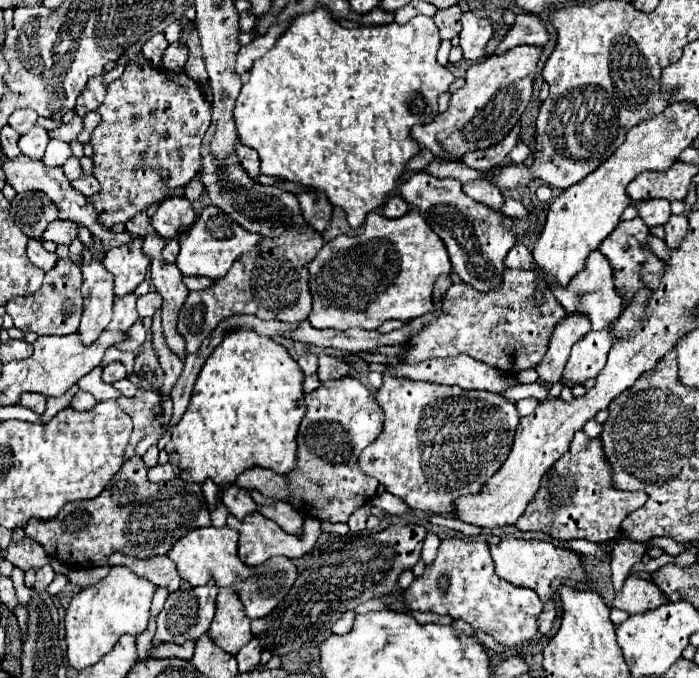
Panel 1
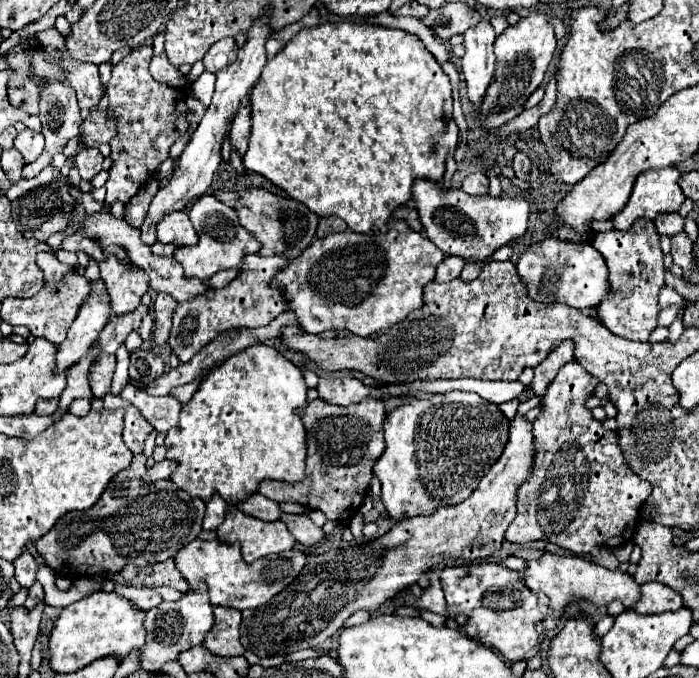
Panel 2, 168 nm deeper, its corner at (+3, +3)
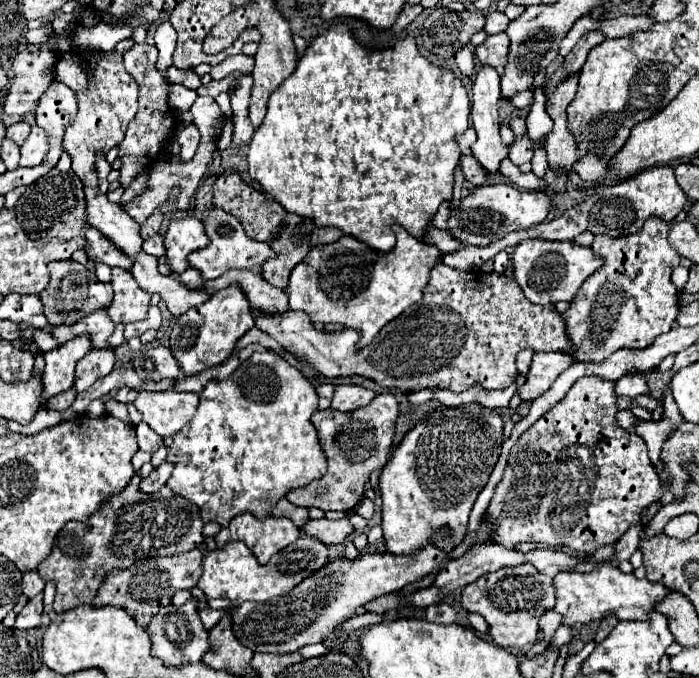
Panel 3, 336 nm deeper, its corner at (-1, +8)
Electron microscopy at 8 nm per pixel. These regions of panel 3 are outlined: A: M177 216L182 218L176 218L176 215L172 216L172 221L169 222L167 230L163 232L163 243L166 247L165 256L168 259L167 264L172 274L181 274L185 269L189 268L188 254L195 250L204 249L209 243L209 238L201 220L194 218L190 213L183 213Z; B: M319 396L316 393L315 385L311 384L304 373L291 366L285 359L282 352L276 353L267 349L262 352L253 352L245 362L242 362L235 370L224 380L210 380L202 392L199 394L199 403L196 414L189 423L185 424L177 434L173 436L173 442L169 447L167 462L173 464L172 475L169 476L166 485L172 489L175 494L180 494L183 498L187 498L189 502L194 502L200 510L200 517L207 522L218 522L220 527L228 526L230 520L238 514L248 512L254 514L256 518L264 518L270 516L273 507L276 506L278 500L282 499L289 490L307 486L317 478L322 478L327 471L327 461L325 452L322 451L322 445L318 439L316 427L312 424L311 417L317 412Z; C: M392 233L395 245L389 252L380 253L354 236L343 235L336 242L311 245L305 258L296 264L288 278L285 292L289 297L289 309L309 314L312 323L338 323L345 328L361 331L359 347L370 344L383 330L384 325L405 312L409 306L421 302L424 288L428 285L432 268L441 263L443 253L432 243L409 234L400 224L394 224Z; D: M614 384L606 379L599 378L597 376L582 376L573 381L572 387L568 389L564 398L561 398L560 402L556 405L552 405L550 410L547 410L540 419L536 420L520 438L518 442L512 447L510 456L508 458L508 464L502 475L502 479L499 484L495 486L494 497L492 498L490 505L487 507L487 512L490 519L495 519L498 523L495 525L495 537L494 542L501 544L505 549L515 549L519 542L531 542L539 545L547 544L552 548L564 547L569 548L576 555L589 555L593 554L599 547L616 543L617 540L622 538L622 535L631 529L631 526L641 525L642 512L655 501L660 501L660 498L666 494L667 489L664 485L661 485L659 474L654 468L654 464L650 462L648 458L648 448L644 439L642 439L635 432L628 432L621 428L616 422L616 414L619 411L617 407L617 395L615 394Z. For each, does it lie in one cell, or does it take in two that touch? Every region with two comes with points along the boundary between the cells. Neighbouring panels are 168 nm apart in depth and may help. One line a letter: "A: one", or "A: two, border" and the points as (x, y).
A: one
B: one
C: one
D: one

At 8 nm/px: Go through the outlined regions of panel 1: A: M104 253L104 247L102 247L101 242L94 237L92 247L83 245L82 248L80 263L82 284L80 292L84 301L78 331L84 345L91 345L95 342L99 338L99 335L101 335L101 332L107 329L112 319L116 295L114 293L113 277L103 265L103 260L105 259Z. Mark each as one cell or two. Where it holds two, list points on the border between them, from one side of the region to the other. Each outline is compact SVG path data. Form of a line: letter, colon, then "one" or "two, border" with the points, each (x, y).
A: one

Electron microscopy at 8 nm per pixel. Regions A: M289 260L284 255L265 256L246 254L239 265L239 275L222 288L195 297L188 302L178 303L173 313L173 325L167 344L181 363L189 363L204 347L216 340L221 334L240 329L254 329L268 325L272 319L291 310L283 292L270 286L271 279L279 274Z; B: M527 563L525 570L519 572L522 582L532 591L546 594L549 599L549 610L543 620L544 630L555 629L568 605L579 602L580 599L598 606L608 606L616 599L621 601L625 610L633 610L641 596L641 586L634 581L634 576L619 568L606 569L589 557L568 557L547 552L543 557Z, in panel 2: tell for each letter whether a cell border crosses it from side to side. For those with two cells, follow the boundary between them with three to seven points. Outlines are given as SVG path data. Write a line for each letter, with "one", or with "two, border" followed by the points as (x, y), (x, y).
A: one
B: one

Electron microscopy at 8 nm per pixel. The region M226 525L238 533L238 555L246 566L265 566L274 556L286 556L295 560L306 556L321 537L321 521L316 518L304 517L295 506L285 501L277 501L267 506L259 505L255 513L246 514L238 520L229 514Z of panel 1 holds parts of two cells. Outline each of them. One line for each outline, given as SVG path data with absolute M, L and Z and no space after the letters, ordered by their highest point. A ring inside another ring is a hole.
M277 501L275 504L267 504L267 506L259 505L256 511L278 524L281 529L289 534L302 533L305 517L290 503Z
M257 511L246 514L246 517L243 517L241 520L238 520L230 513L226 525L237 531L239 559L249 567L265 566L274 556L286 556L292 560L300 559L315 547L318 538L323 533L322 528L320 528L321 521L316 520L316 518L306 517L303 521L302 533L289 534L281 529L278 524L265 518Z

